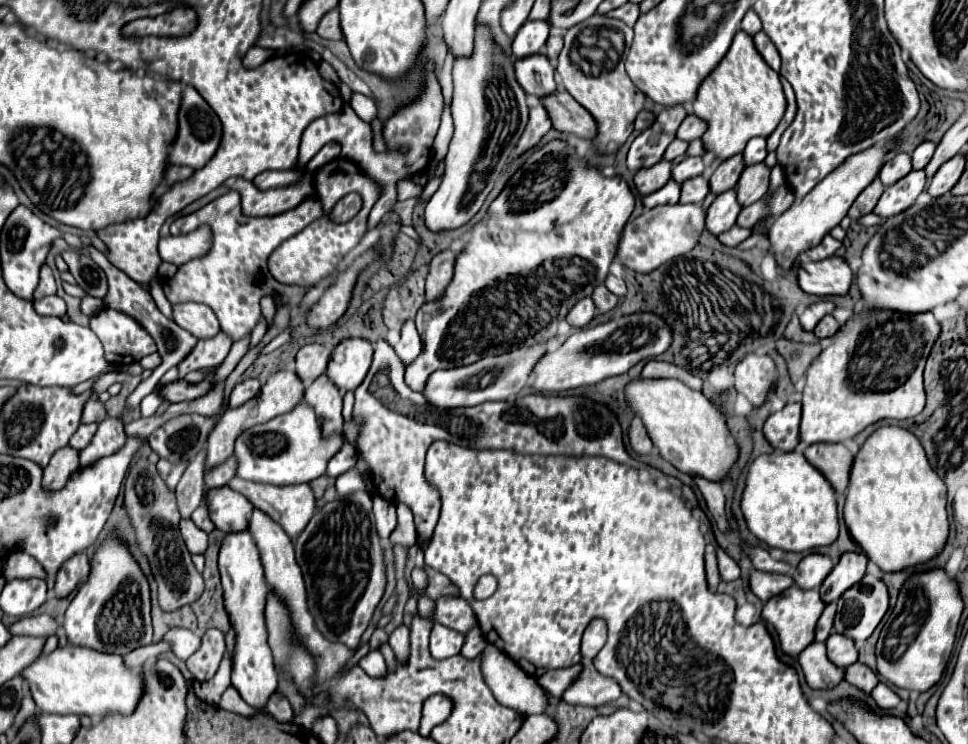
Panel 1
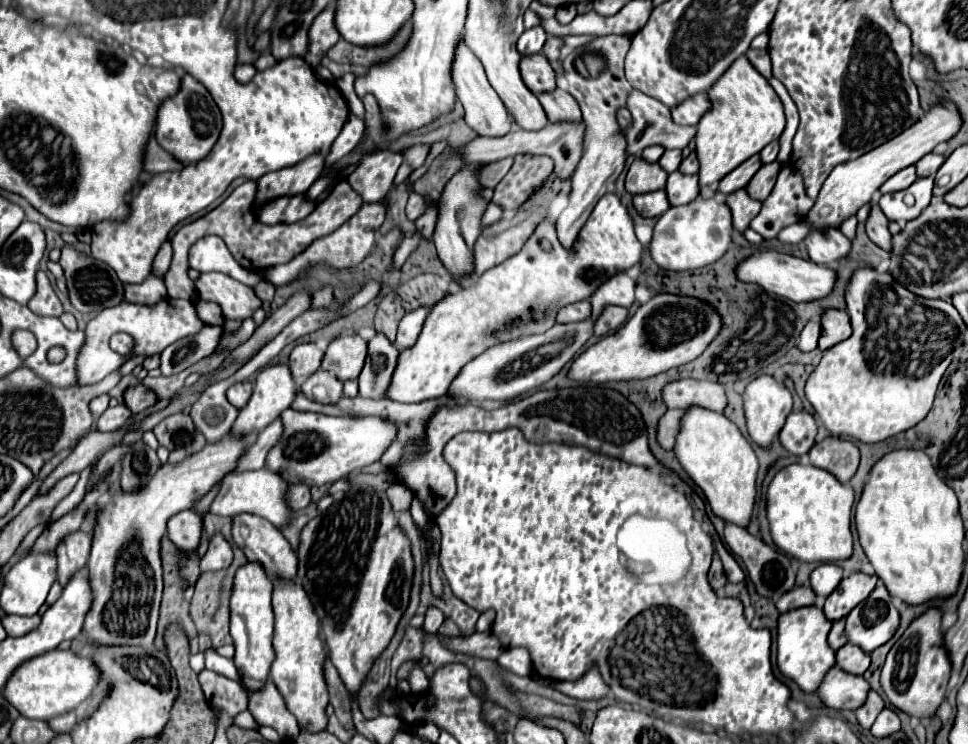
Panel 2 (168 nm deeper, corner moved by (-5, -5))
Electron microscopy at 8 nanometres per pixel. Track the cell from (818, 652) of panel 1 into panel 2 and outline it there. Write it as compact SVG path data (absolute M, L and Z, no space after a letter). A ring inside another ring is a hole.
M833 666L821 680L817 696L821 702L835 710L855 710L867 698L869 684L863 676L849 674L839 666Z

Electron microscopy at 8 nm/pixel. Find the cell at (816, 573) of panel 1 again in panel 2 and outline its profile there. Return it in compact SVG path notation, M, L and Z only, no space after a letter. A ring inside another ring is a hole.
M825 562L811 572L811 588L819 598L827 598L837 588L841 578L843 570L833 562Z

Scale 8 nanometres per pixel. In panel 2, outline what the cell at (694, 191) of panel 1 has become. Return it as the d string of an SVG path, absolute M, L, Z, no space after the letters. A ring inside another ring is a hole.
M679 172L669 174L669 182L667 182L665 190L667 190L671 206L685 206L685 204L697 200L699 192L701 192L697 176L685 176Z

